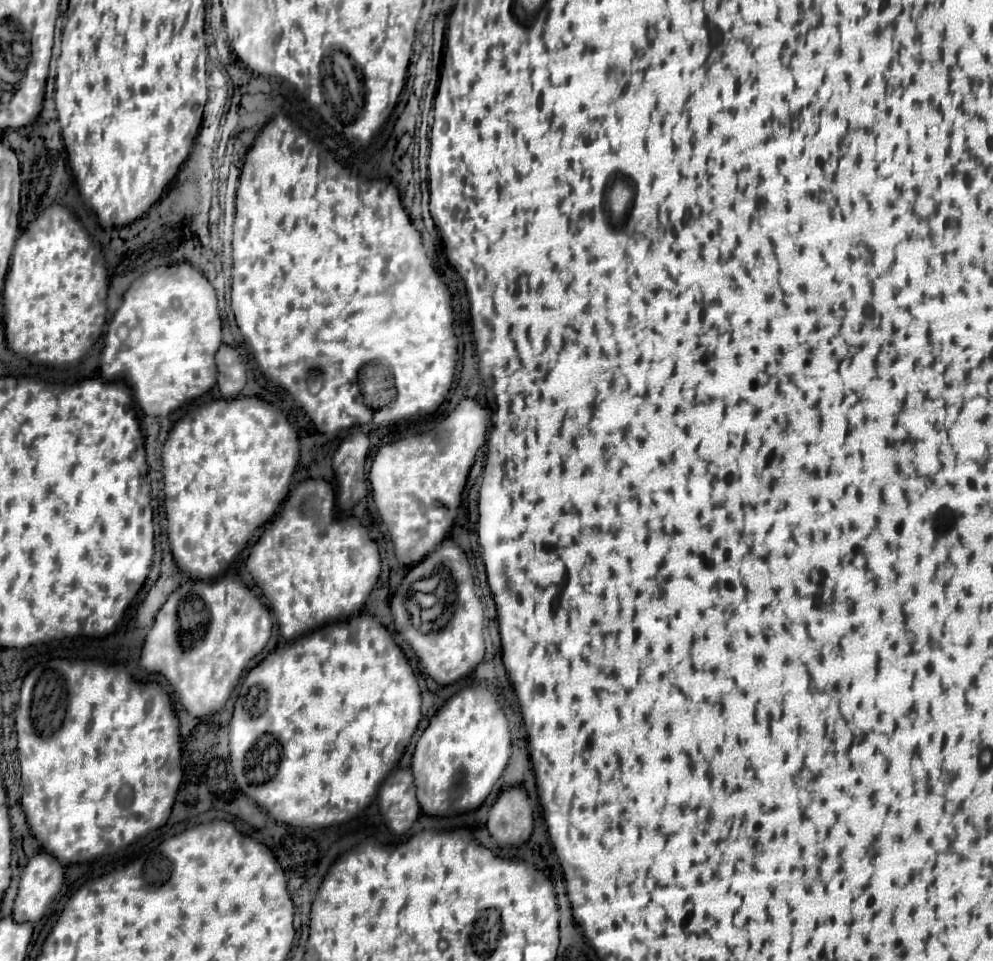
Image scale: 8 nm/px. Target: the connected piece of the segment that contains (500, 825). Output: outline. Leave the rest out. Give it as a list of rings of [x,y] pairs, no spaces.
[[[523,786],[507,788],[489,808],[487,830],[501,846],[517,846],[529,840],[533,812],[529,816],[529,796]]]

